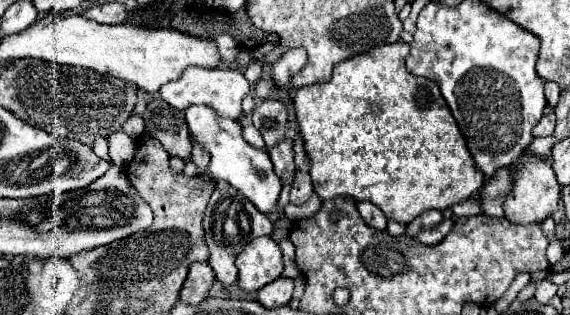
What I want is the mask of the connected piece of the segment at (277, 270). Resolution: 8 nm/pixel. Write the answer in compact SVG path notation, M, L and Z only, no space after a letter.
M271 237L253 239L239 255L237 255L239 277L237 283L243 291L259 291L267 283L275 281L283 273L281 249Z

